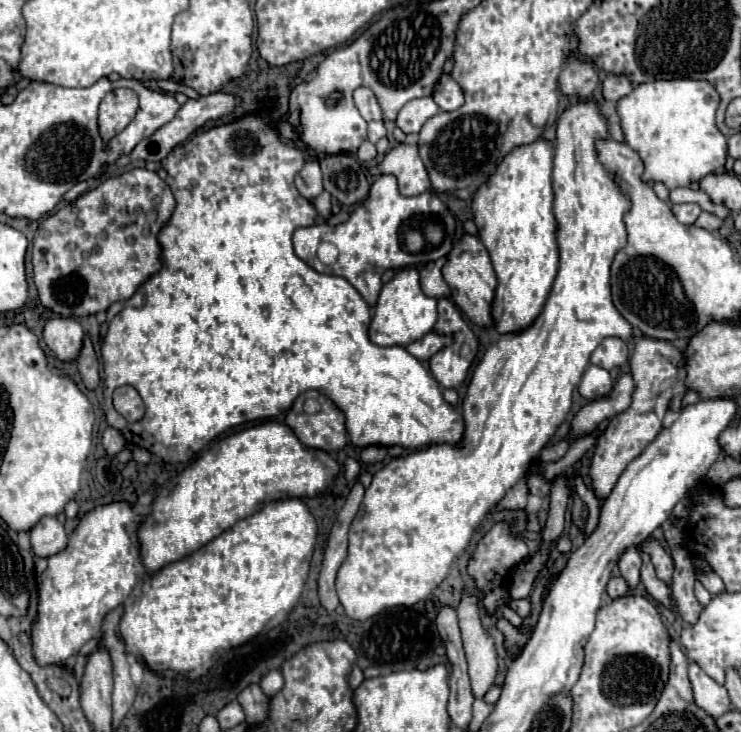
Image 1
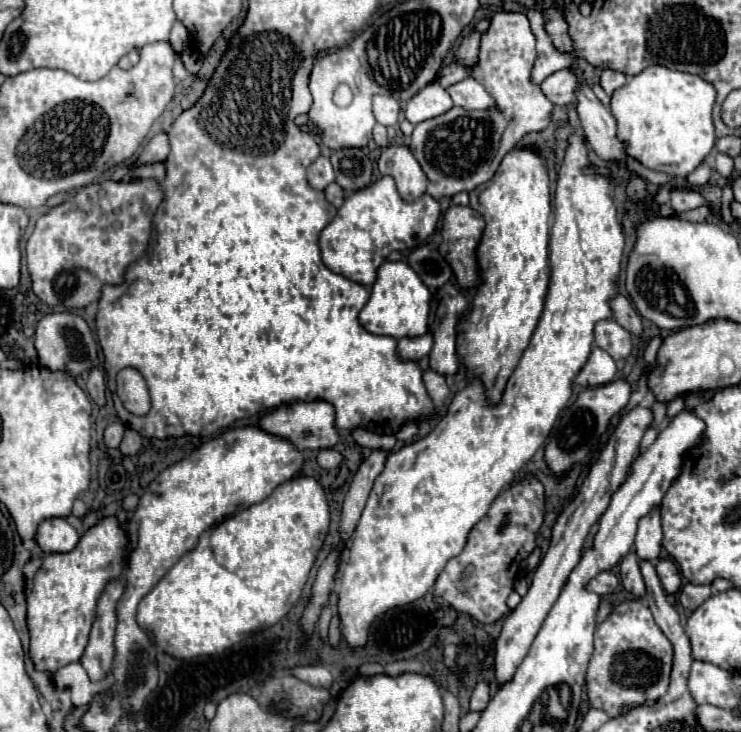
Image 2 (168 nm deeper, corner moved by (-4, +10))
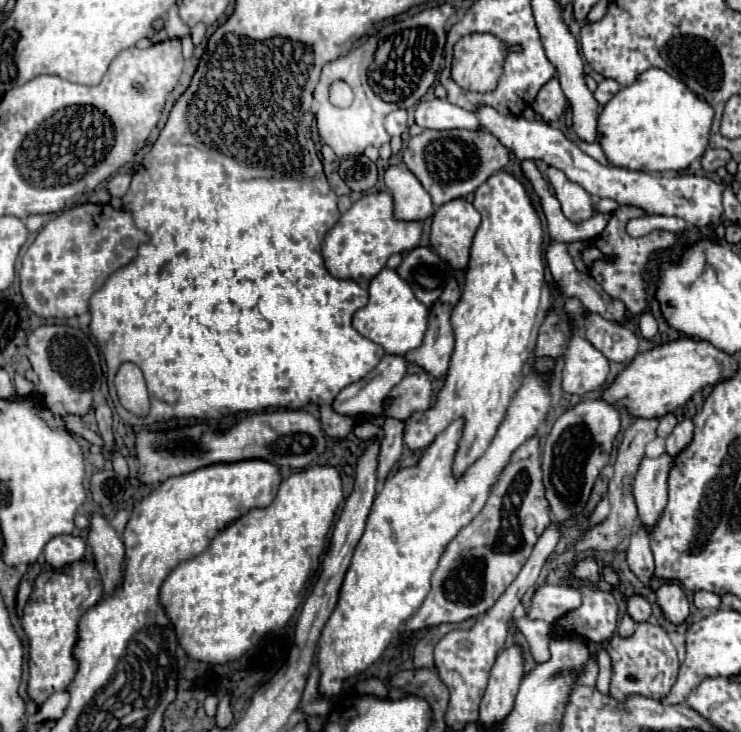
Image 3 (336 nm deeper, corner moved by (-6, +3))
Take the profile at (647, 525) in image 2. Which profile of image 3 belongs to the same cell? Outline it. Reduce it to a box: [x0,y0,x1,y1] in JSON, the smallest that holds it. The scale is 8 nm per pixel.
[633,453,673,527]

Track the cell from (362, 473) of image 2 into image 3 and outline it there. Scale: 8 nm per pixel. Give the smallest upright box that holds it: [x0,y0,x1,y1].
[379,419,405,479]

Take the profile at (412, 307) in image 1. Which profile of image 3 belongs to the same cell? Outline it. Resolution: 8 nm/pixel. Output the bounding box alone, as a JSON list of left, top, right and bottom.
[353,267,429,355]

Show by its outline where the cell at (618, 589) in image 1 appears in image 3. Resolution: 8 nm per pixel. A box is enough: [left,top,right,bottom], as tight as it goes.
[527,583,581,625]

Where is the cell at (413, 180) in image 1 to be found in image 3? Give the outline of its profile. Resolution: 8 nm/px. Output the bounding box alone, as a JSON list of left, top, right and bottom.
[385,167,435,221]

